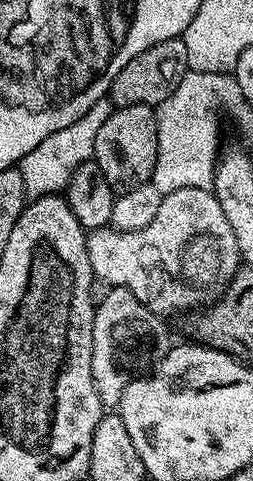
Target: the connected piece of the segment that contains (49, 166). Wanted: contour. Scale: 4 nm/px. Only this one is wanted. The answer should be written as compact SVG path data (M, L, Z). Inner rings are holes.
M98 101L76 122L71 123L64 130L53 132L32 151L29 151L29 154L22 157L17 168L22 175L22 182L25 183L28 198L35 200L39 197L56 194L66 188L72 172L94 156L97 132L108 119L111 111L110 104Z

